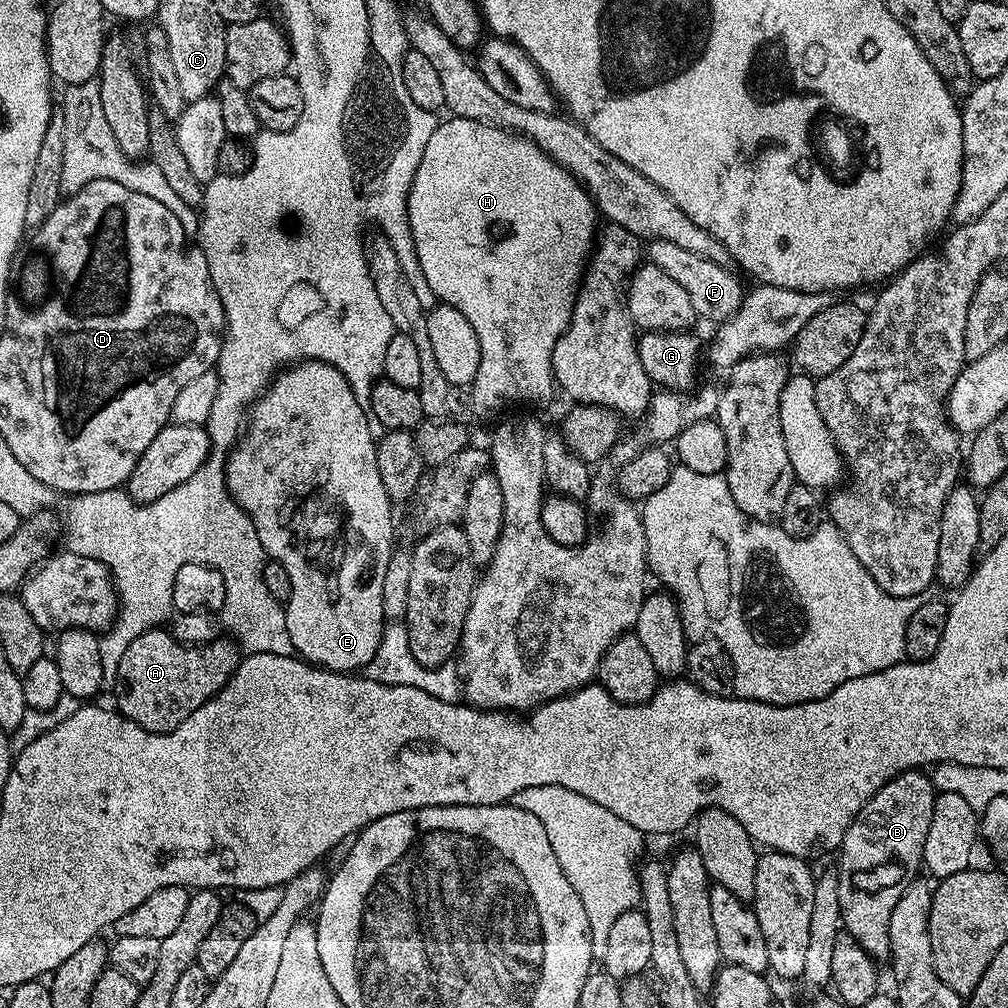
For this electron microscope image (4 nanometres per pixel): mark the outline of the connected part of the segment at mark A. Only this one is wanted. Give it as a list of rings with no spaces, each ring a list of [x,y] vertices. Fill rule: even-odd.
[[[163,627],[152,628],[146,634],[138,634],[134,642],[130,642],[126,654],[122,654],[122,662],[118,662],[116,671],[116,704],[120,715],[130,722],[142,726],[147,732],[172,732],[179,724],[186,722],[198,706],[202,706],[209,696],[217,696],[228,685],[228,679],[242,659],[241,649],[231,638],[217,638],[203,646],[179,644],[172,637],[171,631]]]

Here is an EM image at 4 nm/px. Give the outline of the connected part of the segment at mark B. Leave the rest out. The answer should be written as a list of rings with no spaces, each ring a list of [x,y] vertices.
[[[909,770],[898,774],[886,786],[872,795],[871,800],[862,806],[854,822],[846,830],[844,841],[838,849],[840,869],[834,875],[838,882],[838,901],[841,907],[840,923],[843,931],[849,932],[871,956],[873,961],[887,961],[890,957],[890,914],[898,906],[898,898],[912,885],[921,871],[926,846],[926,830],[930,830],[930,818],[934,814],[934,802],[938,791],[932,784],[931,775],[920,770]]]

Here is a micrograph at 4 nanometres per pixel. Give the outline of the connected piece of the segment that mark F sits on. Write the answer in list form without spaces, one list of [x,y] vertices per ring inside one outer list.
[[[649,240],[646,244],[647,263],[658,266],[665,274],[670,274],[694,305],[697,317],[703,320],[723,322],[731,318],[742,306],[746,295],[746,288],[740,285],[741,277],[731,267],[723,268],[718,262],[710,262],[710,258],[702,258],[698,254],[690,254],[690,250],[682,250],[682,246],[674,246],[674,242]]]

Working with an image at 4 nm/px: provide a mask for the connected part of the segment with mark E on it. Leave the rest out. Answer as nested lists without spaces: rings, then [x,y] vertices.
[[[306,360],[277,372],[264,395],[256,397],[250,408],[246,431],[241,435],[236,447],[229,452],[228,463],[224,465],[224,478],[228,481],[228,491],[254,522],[265,553],[271,559],[282,562],[282,566],[286,566],[286,574],[290,574],[292,593],[286,601],[284,617],[286,630],[290,630],[290,642],[294,642],[294,653],[298,654],[301,660],[306,660],[317,668],[326,668],[330,672],[356,674],[365,669],[370,658],[374,658],[374,654],[377,653],[386,627],[382,606],[382,584],[386,582],[386,566],[394,551],[394,543],[392,544],[394,505],[386,494],[386,486],[382,486],[382,474],[378,474],[376,440],[372,429],[368,426],[368,417],[369,413],[360,404],[360,399],[354,394],[350,382],[337,365],[327,364],[321,360]]]

